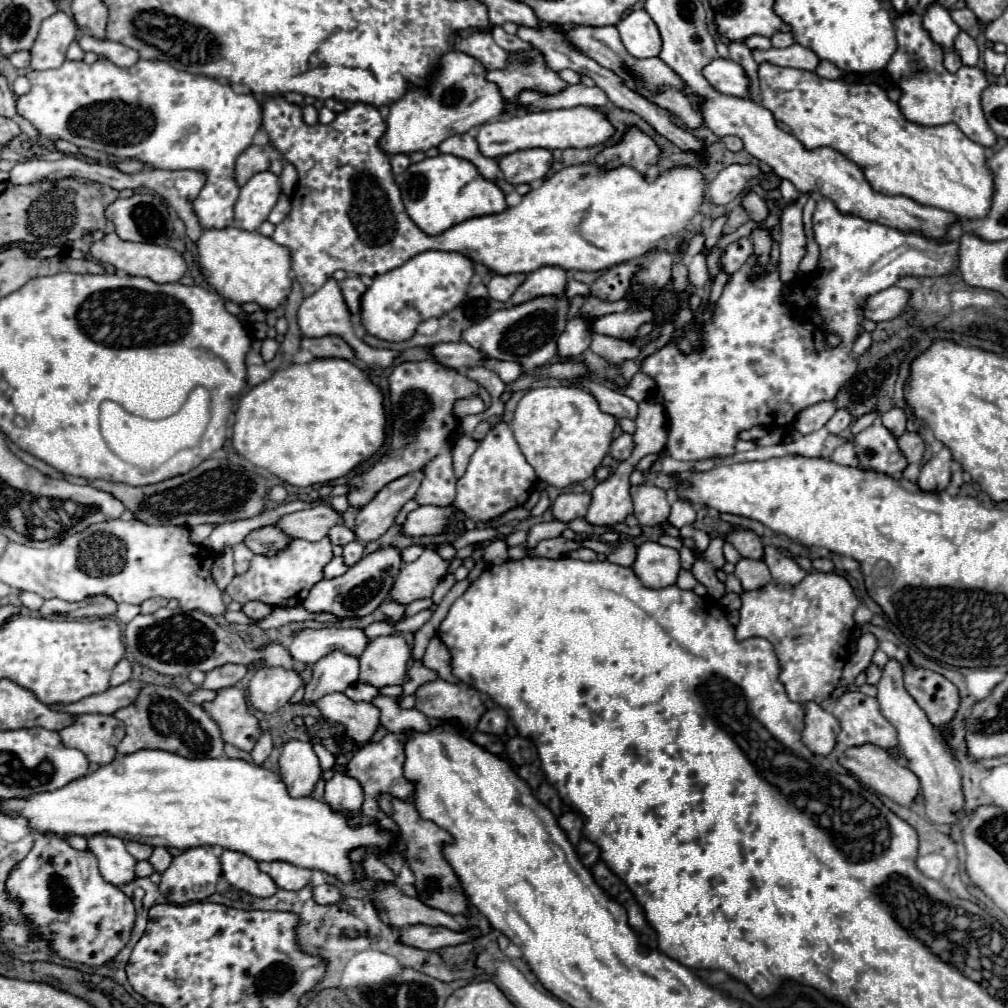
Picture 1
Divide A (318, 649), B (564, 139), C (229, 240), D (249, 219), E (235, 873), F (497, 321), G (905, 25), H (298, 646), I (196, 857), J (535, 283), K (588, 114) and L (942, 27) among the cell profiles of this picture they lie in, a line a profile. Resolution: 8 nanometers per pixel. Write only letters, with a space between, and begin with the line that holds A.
A H
B K
C
D
E
F
G
I
J
L

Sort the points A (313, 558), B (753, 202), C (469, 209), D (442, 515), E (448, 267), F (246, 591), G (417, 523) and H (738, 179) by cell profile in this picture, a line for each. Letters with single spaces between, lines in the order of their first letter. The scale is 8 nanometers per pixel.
A F
B
C
D G
E
H

